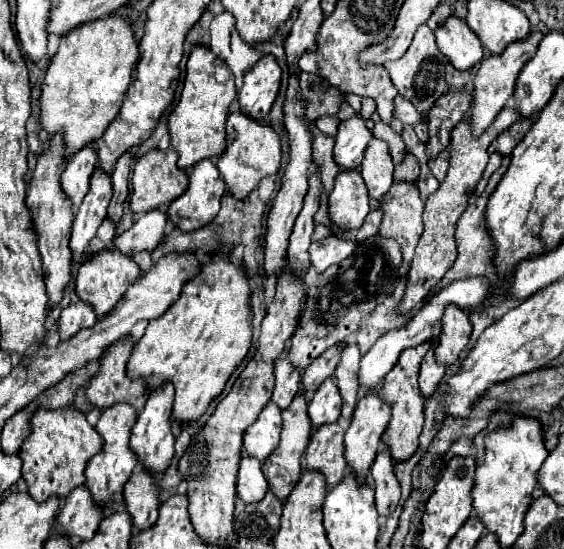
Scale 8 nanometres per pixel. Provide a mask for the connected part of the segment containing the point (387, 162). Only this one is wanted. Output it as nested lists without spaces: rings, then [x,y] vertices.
[[[377,138],[369,142],[365,158],[361,162],[361,176],[373,200],[379,200],[389,192],[393,186],[393,160],[387,142]]]

